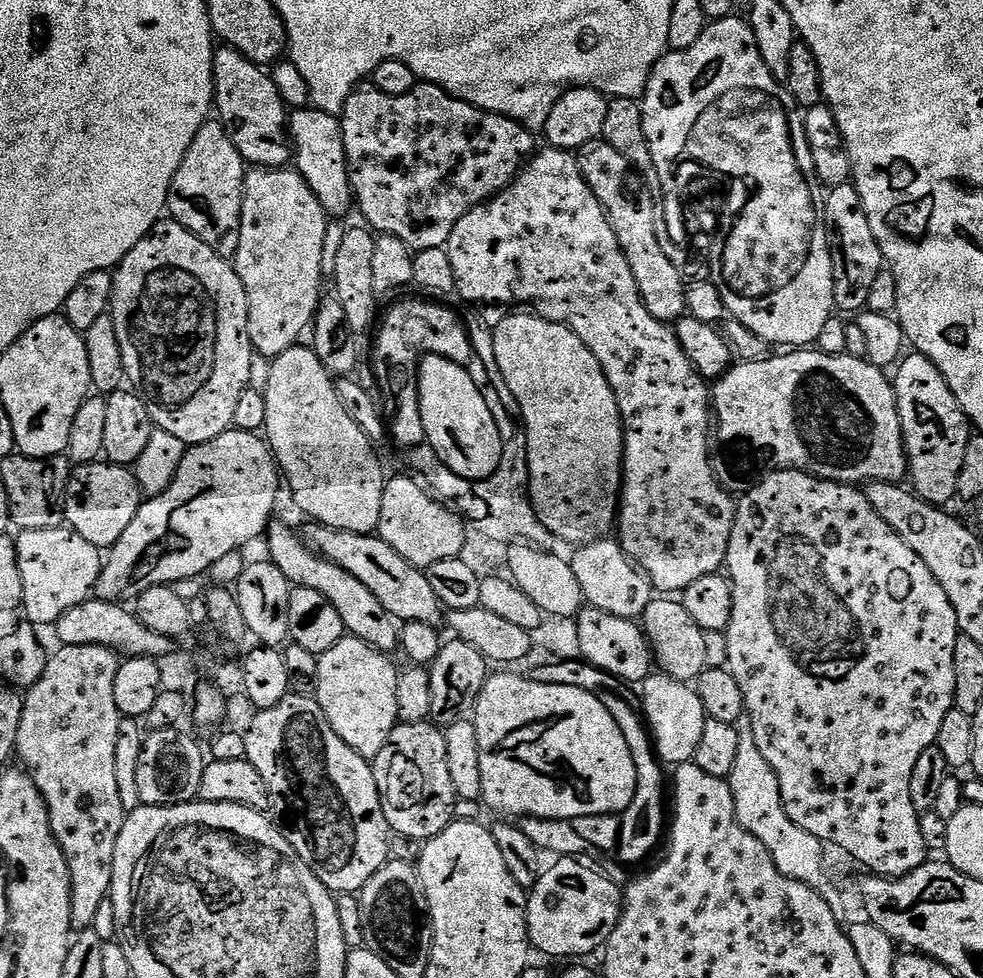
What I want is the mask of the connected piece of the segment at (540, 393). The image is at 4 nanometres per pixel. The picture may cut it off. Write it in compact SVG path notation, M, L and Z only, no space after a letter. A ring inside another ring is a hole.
M516 310L508 315L512 314L513 316L498 321L492 328L494 355L498 357L498 370L502 370L502 378L506 378L506 386L510 386L510 394L514 394L514 398L522 410L524 429L528 439L528 457L530 458L528 493L534 510L538 514L542 526L546 526L546 530L550 530L550 534L580 532L580 545L605 539L611 533L608 531L611 528L613 531L614 525L617 523L620 490L624 482L624 419L620 413L618 398L614 398L614 390L610 386L598 358L594 358L594 354L588 349L586 342L582 342L582 338L578 338L578 334L574 334L574 330L570 330L564 324L550 322L544 316L537 316L528 310ZM584 400L588 400L588 424L584 424L584 408L580 408L580 404L584 404Z

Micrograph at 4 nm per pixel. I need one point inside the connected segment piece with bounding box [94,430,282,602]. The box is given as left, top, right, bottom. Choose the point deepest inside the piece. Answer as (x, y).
(223, 496)

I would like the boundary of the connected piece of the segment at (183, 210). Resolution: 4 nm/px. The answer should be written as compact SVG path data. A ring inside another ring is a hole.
M209 122L198 130L178 174L174 174L172 188L168 192L168 207L171 219L190 230L206 246L210 246L222 257L235 257L240 237L242 218L242 198L244 197L244 177L246 162L238 154L230 134L226 134L223 124Z

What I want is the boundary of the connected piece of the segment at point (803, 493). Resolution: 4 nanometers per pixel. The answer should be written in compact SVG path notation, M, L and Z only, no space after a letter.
M795 468L773 470L761 480L764 480L761 484L759 482L753 483L743 493L745 496L739 497L736 505L736 521L730 534L726 575L732 581L734 610L726 633L728 637L728 672L734 674L734 682L738 682L739 688L742 689L744 710L754 726L754 742L758 742L758 750L762 750L762 758L766 758L766 762L770 762L770 770L774 770L774 774L778 778L782 802L786 814L790 814L790 822L794 822L794 826L802 826L802 830L806 830L806 834L814 834L814 838L818 838L825 845L837 844L846 855L853 856L862 867L868 868L864 870L869 873L889 878L905 876L910 874L910 870L918 870L918 866L925 864L930 856L926 842L922 842L920 813L914 810L914 802L910 802L910 778L914 775L914 766L918 763L918 757L921 756L922 750L935 745L938 729L956 702L954 646L956 639L962 633L958 626L958 618L954 614L954 606L950 606L950 598L946 598L946 590L942 590L942 586L938 586L938 578L934 578L934 574L930 574L930 566L926 566L926 562L922 562L922 558L918 558L918 554L914 554L914 550L910 550L910 546L906 546L906 542L902 542L902 538L898 538L898 534L894 530L890 530L890 526L886 526L886 522L882 522L882 518L878 518L878 514L874 514L874 506L870 506L870 502L859 487L851 484L838 484L835 480L820 480L809 471L797 472Z

